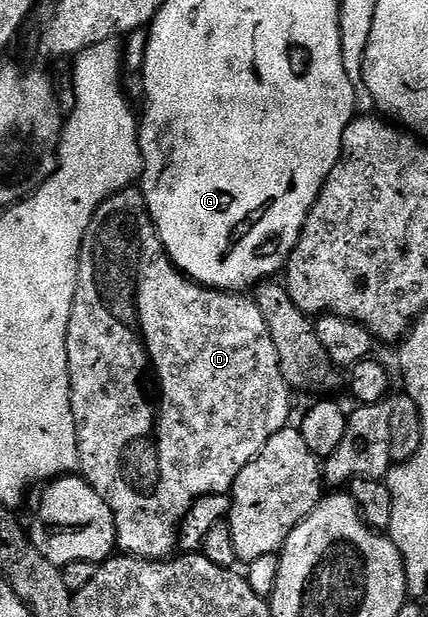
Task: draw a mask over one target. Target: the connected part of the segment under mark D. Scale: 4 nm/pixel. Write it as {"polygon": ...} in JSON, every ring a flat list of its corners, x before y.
{"polygon":[[131,187,129,189,121,189,120,192,112,194,107,201,100,203,96,215,92,215,92,223,84,235,82,250,78,256,78,282,76,283,76,295,72,303,72,315,68,323,66,346,68,347,68,375,70,376,72,415,76,419,78,467,81,476,85,477,86,482,94,488,96,495,100,495,100,499,104,499,104,503,108,503,116,523,117,548,127,557,143,557,146,561,161,561,169,558,175,552,178,544,178,528,182,522,182,516,189,511,192,503,204,495,212,495,213,493,229,494,230,488,234,486,236,475,240,475,240,471,244,471,244,467,248,467,248,463,252,463,256,459,256,455,260,455,260,451,266,446,268,439,272,439,272,435,276,435,281,429,287,428,289,421,286,420,290,417,290,396,292,396,292,390,286,384,284,375,280,371,280,355,276,355,276,343,272,343,272,335,268,331,268,323,264,323,264,315,260,315,260,307,254,301,253,296,225,289,207,289,206,286,198,285,190,280,190,278,184,276,183,273,178,272,178,268,170,262,170,256,166,253,164,243,152,223,150,212,146,209,146,201,142,198,141,188]]}

